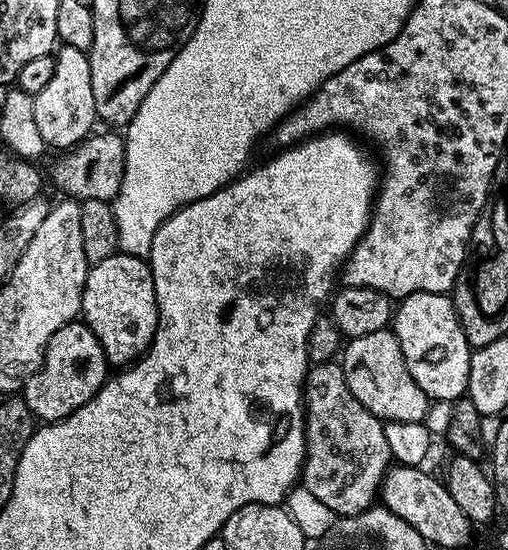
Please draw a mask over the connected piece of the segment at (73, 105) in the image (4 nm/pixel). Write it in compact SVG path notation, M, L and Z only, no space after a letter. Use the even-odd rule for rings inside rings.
M62 45L55 54L57 63L51 80L43 88L43 92L33 95L33 108L31 111L31 126L37 129L37 134L49 146L54 146L57 152L68 152L74 146L80 145L90 134L94 133L93 122L98 121L95 112L95 96L91 93L91 68L89 56L86 51Z

